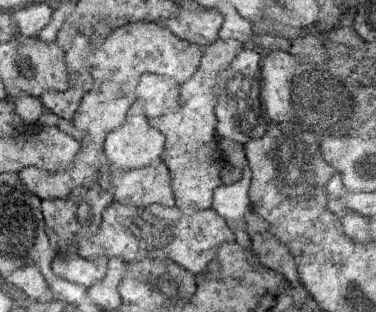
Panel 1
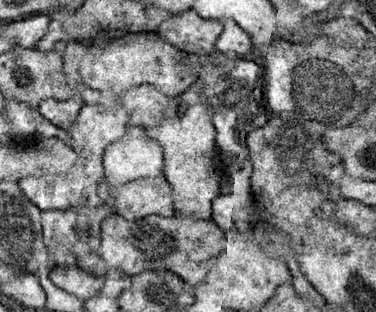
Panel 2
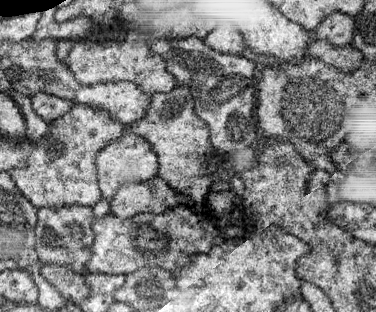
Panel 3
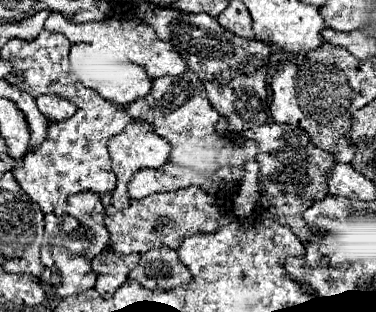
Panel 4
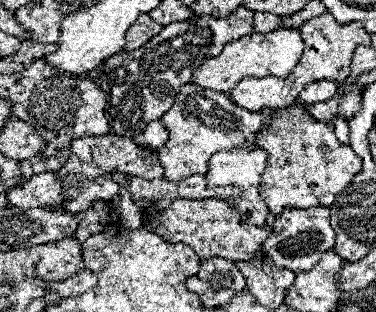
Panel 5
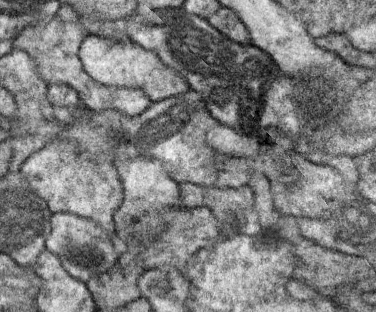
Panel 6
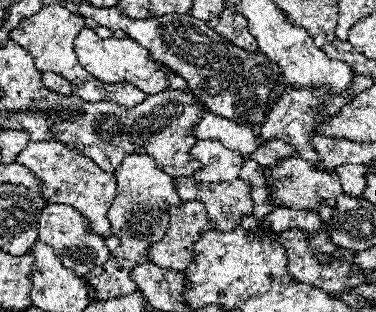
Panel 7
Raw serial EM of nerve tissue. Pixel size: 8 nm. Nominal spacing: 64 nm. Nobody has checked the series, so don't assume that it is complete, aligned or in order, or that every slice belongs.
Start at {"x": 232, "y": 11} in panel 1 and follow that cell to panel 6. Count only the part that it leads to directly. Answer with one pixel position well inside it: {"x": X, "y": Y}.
{"x": 224, "y": 20}

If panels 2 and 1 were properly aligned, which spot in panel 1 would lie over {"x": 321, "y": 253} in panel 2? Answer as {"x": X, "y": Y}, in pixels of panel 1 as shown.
{"x": 320, "y": 264}

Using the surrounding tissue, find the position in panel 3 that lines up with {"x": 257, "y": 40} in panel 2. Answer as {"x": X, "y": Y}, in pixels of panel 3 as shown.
{"x": 249, "y": 36}

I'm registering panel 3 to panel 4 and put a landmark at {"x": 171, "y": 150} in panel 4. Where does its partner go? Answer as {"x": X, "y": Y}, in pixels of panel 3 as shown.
{"x": 160, "y": 168}

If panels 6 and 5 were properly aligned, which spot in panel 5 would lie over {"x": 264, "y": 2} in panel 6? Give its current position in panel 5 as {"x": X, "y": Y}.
{"x": 105, "y": 9}

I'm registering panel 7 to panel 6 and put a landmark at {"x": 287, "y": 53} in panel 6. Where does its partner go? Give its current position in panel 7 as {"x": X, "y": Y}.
{"x": 293, "y": 60}

